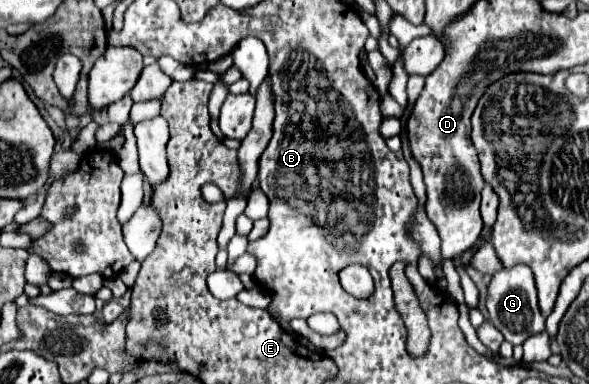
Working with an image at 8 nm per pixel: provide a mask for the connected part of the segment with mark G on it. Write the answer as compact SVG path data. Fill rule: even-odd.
M520 264L512 270L500 270L492 276L488 286L488 300L486 308L490 312L490 322L504 334L504 340L510 344L522 344L532 334L540 334L544 330L544 316L540 314L534 274L528 266Z

